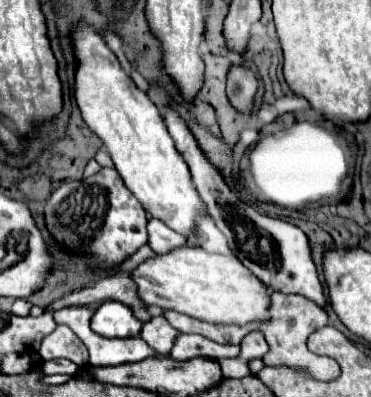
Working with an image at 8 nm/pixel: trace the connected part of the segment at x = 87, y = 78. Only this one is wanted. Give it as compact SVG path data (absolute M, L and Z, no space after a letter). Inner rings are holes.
M77 25L73 33L73 45L79 61L75 73L77 105L91 131L103 139L121 179L149 217L163 221L167 227L185 237L195 235L197 219L207 215L207 207L193 187L189 169L177 153L157 107L123 73L115 53L89 25Z

